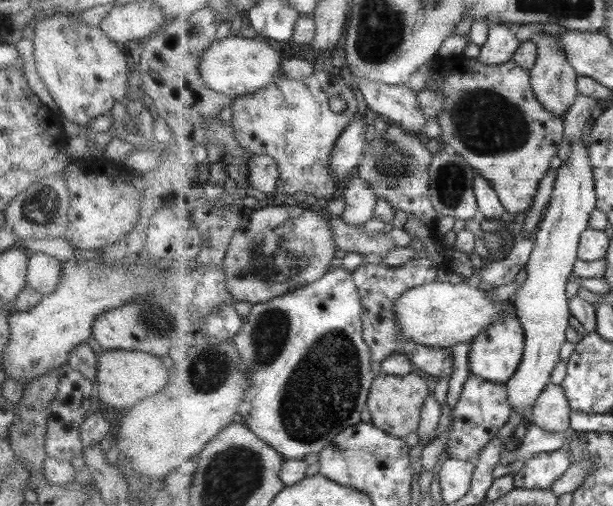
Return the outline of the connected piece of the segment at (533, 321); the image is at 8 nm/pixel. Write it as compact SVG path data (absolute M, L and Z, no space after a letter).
M579 140L571 144L569 158L561 163L554 190L543 219L534 236L534 248L525 264L527 277L514 294L514 304L525 328L525 352L520 370L508 384L508 399L513 410L531 420L533 406L548 387L560 362L559 352L569 328L572 312L567 301L569 276L574 273L582 234L590 228L592 212L597 208L596 177L588 147Z

